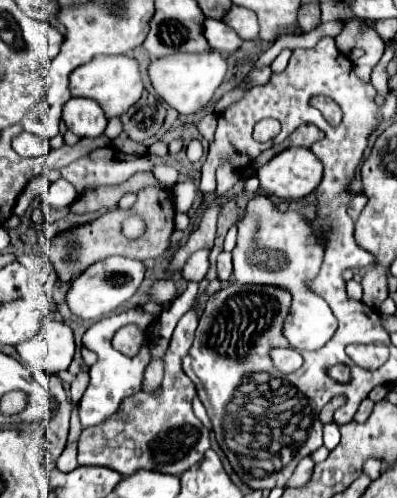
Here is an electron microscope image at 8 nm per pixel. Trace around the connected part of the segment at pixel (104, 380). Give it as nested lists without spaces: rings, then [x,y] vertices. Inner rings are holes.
[[[130,309],[130,311],[124,311],[124,313],[118,313],[116,317],[106,317],[106,319],[100,319],[98,323],[94,323],[86,333],[84,333],[84,347],[94,351],[98,355],[98,361],[90,367],[90,385],[78,405],[78,415],[80,415],[80,423],[84,429],[88,427],[94,427],[94,425],[100,425],[104,423],[106,419],[110,419],[110,415],[114,415],[114,411],[118,411],[122,399],[126,399],[128,395],[134,395],[136,391],[140,391],[140,385],[142,385],[142,371],[144,367],[150,363],[150,353],[148,353],[148,345],[144,343],[144,347],[140,349],[140,353],[136,357],[126,357],[122,353],[116,353],[116,349],[112,347],[112,337],[114,333],[122,327],[122,325],[128,325],[128,323],[136,323],[140,327],[146,327],[150,325],[152,321],[152,315],[148,313],[142,313],[140,309]]]

